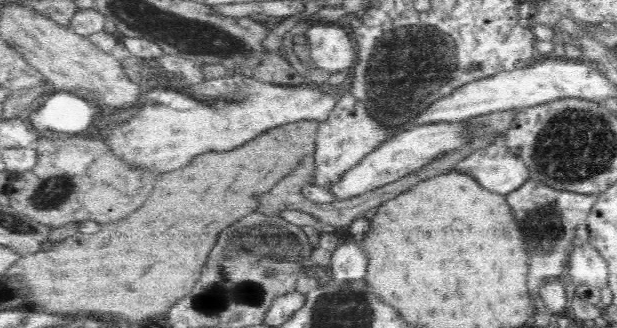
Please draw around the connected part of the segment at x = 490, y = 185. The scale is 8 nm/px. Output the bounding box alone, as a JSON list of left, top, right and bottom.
[452,143,529,195]

